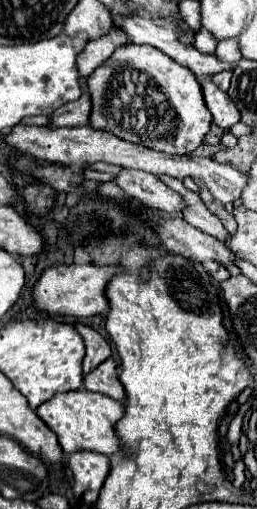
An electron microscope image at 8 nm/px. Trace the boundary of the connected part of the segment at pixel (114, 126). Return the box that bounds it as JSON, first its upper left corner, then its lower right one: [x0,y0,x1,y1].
[88,46,212,154]

